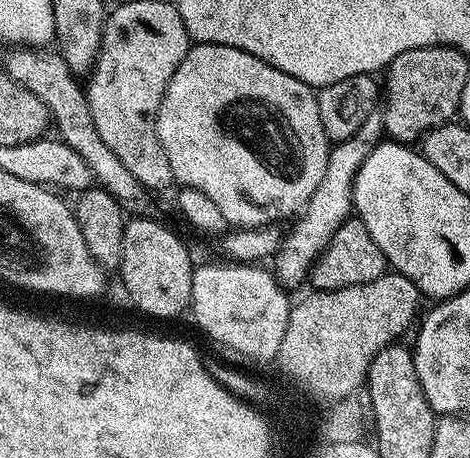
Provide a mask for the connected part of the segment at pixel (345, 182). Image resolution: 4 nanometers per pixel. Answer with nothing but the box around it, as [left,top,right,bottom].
[273,112,384,288]

